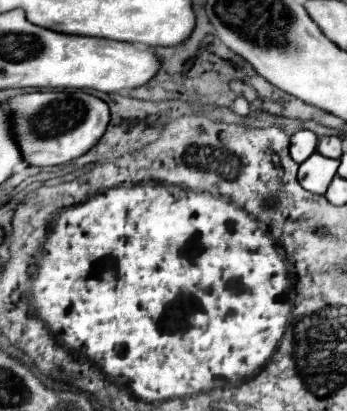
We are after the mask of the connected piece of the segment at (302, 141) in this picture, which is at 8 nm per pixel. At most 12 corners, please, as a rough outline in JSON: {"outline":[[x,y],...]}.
{"outline":[[300,130],[290,138],[290,156],[302,164],[316,152],[318,136]]}

